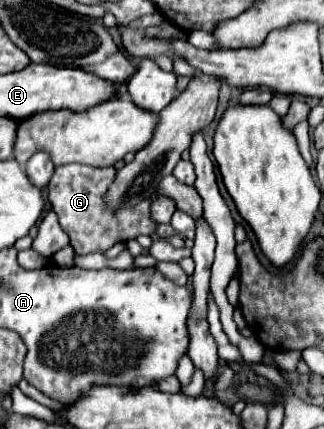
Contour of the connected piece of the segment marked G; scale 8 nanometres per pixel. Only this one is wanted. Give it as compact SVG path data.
M63 165L55 167L55 173L47 185L49 203L59 217L63 231L69 235L75 253L85 255L93 251L105 251L115 243L125 243L129 239L137 239L139 235L155 235L157 223L151 219L151 199L135 205L135 207L119 207L113 211L105 203L105 193L109 185L115 181L115 167L87 167L87 165Z

